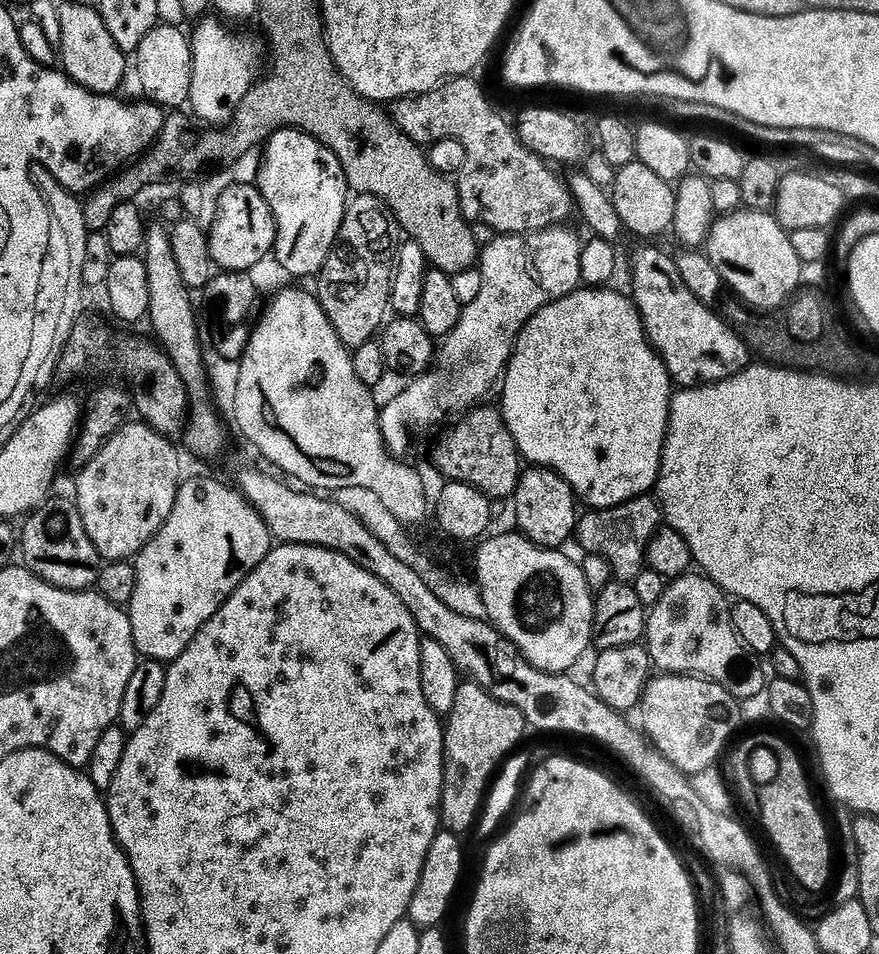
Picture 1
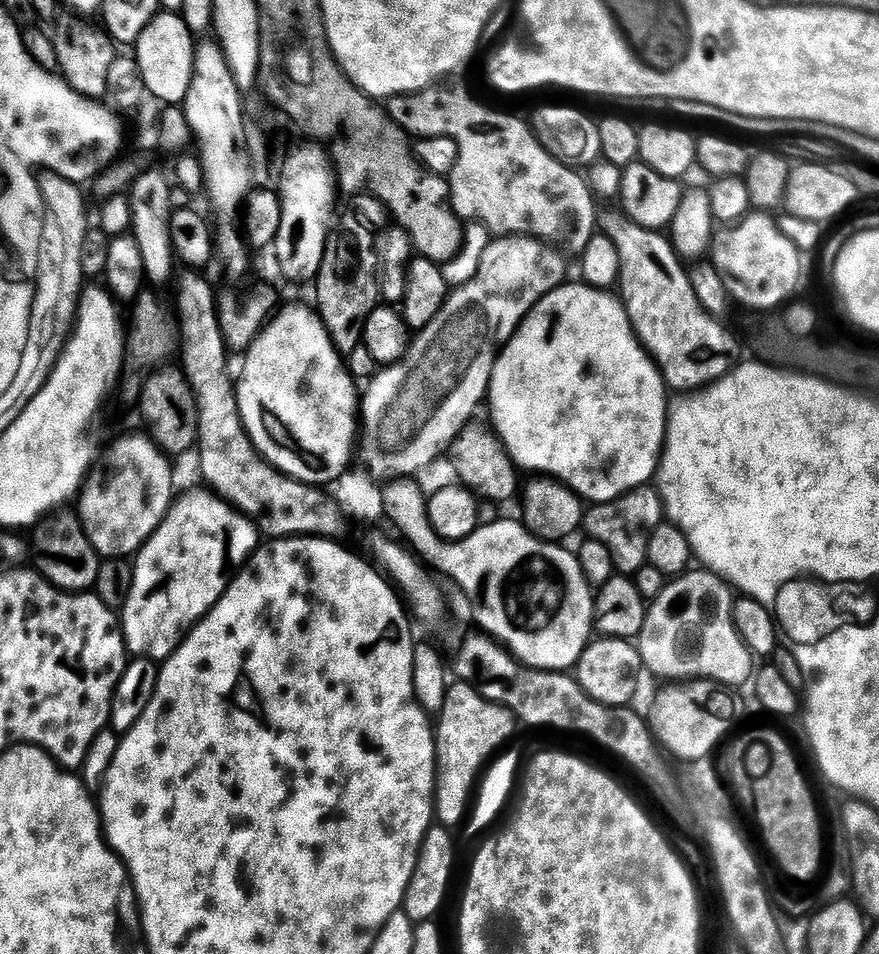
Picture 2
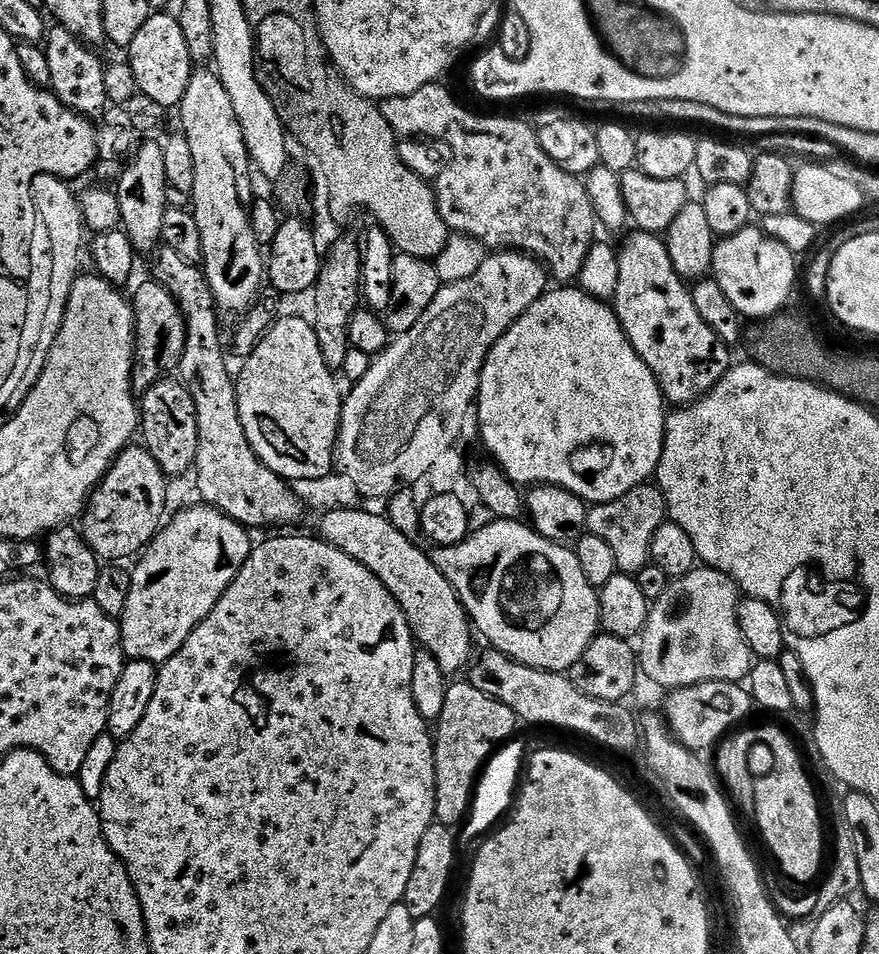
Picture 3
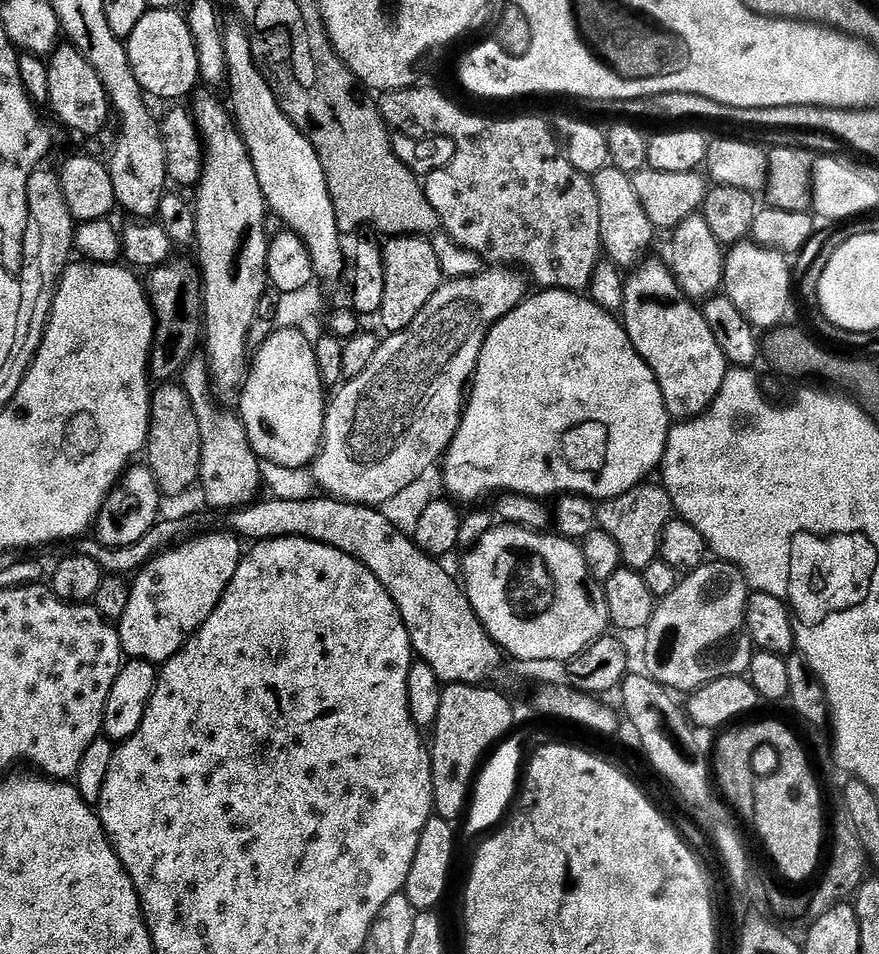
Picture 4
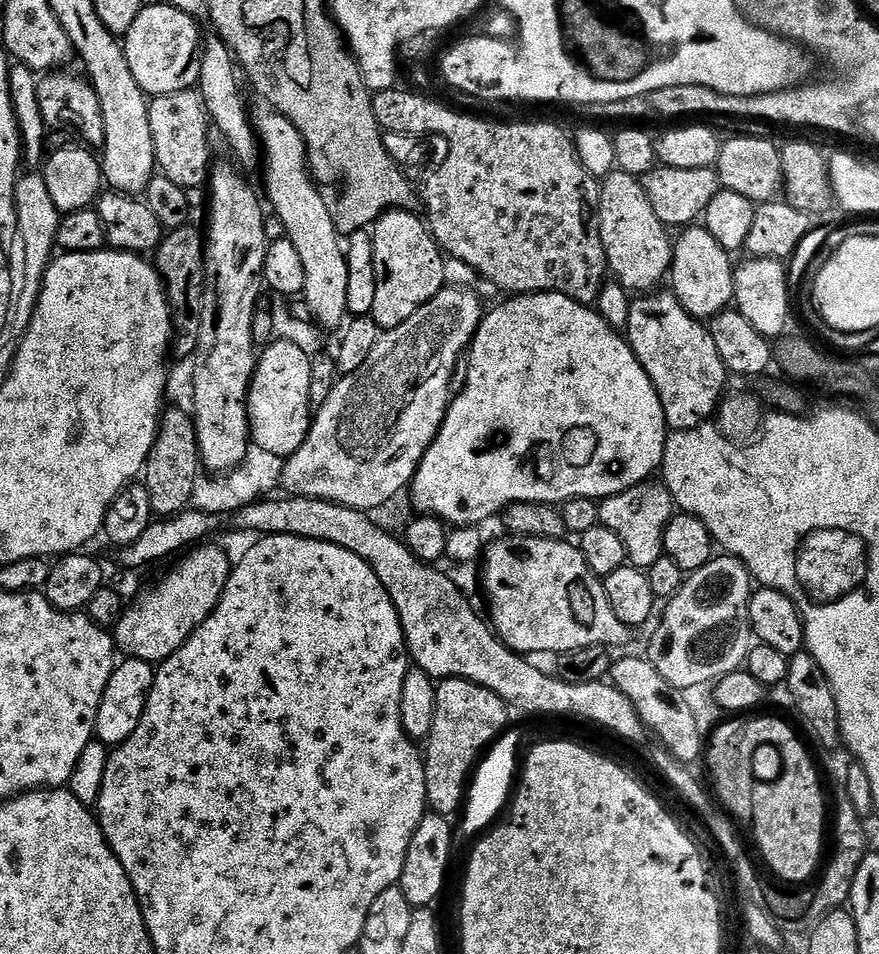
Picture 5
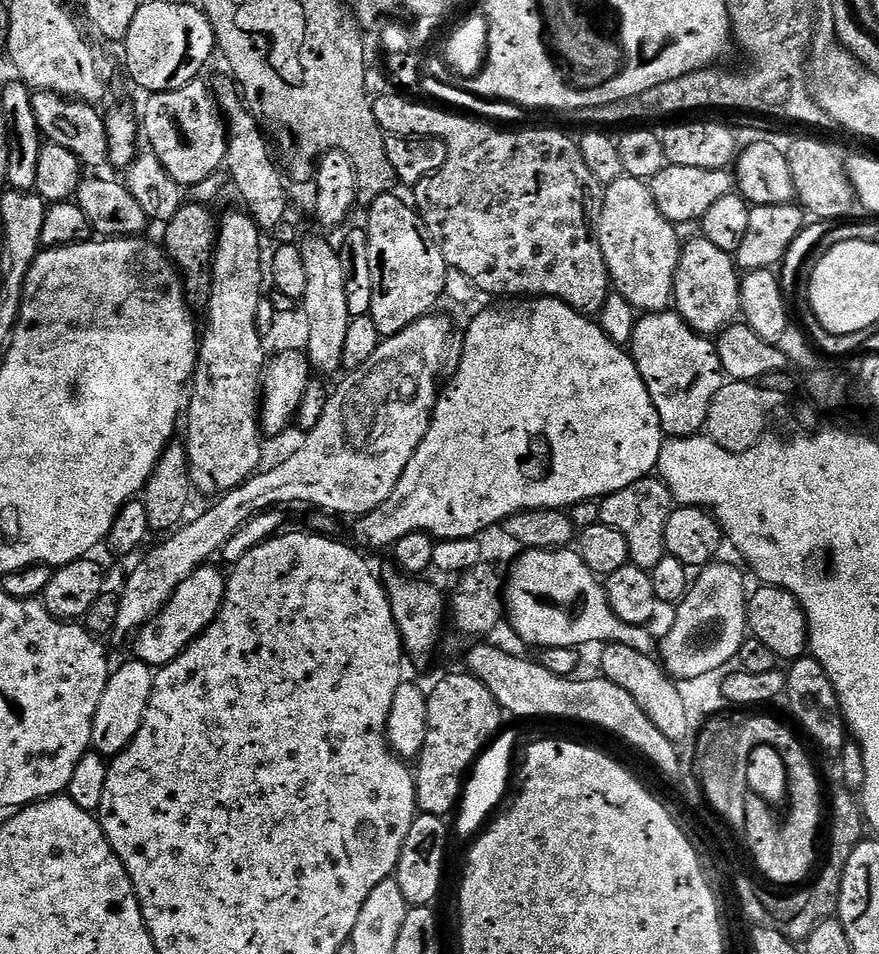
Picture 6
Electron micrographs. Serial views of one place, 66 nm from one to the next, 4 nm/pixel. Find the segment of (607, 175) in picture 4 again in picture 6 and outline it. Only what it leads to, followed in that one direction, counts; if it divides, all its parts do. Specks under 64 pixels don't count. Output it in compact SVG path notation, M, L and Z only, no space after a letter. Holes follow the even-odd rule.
M622 175L604 188L604 199L600 202L600 214L594 221L596 241L600 244L602 258L608 267L610 284L613 289L630 302L637 313L647 314L665 311L673 303L676 287L676 271L680 261L682 239L677 225L671 224L658 210L652 197L651 187L645 181L633 176Z

